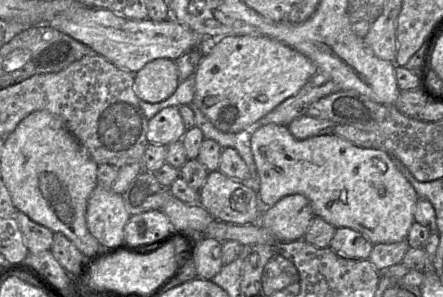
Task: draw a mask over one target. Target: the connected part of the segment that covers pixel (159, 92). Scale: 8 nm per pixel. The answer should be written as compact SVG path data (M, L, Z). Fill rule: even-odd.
M158 58L134 74L134 89L141 101L160 103L176 91L180 81L176 62Z

